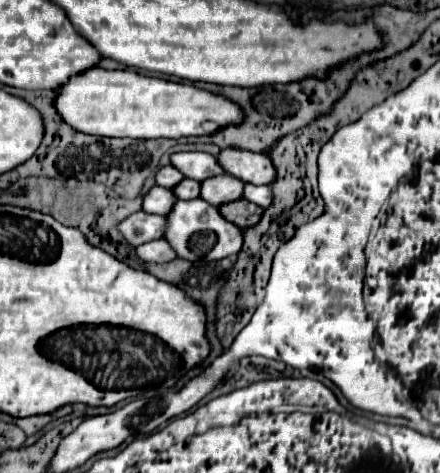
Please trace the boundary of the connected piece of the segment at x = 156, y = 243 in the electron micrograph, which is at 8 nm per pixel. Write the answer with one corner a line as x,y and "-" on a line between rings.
151,240
143,246
137,248
139,252
139,258
145,260
145,262
155,262
155,264
165,264
165,262
171,262
177,258
177,252
169,246
167,240

